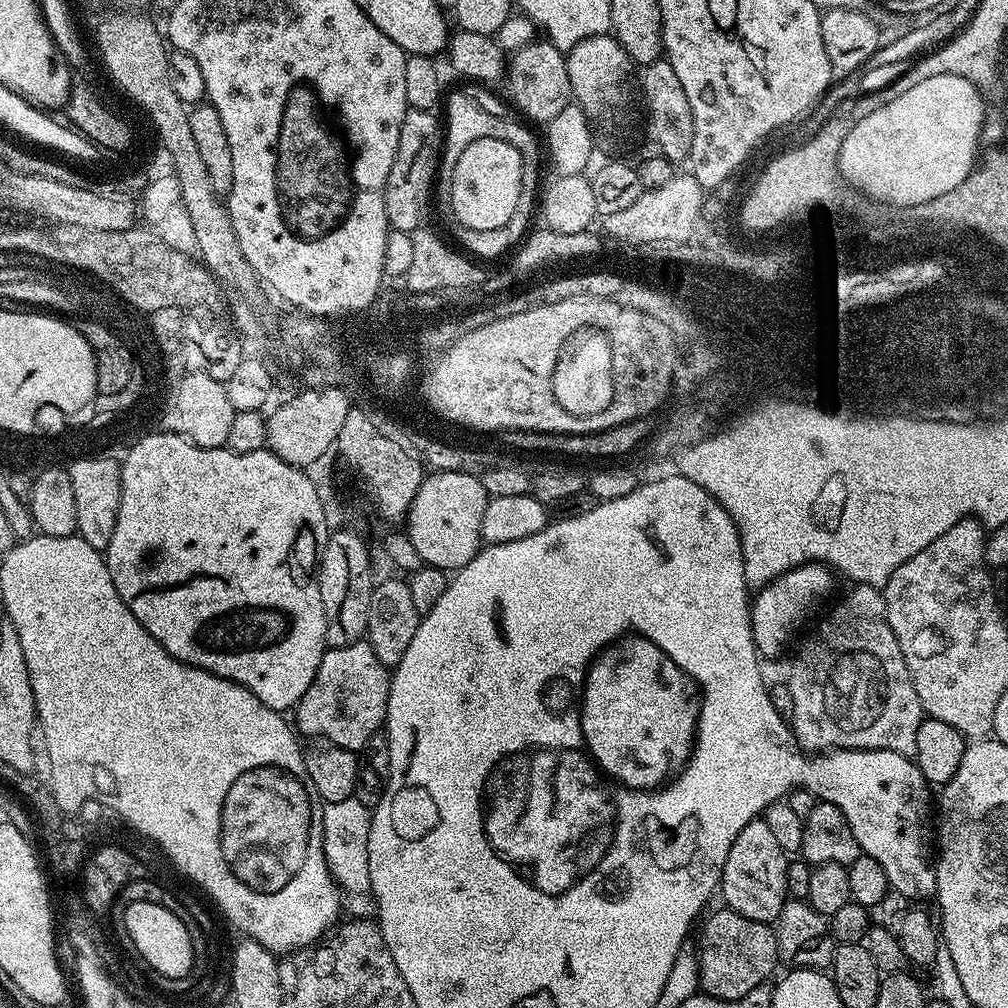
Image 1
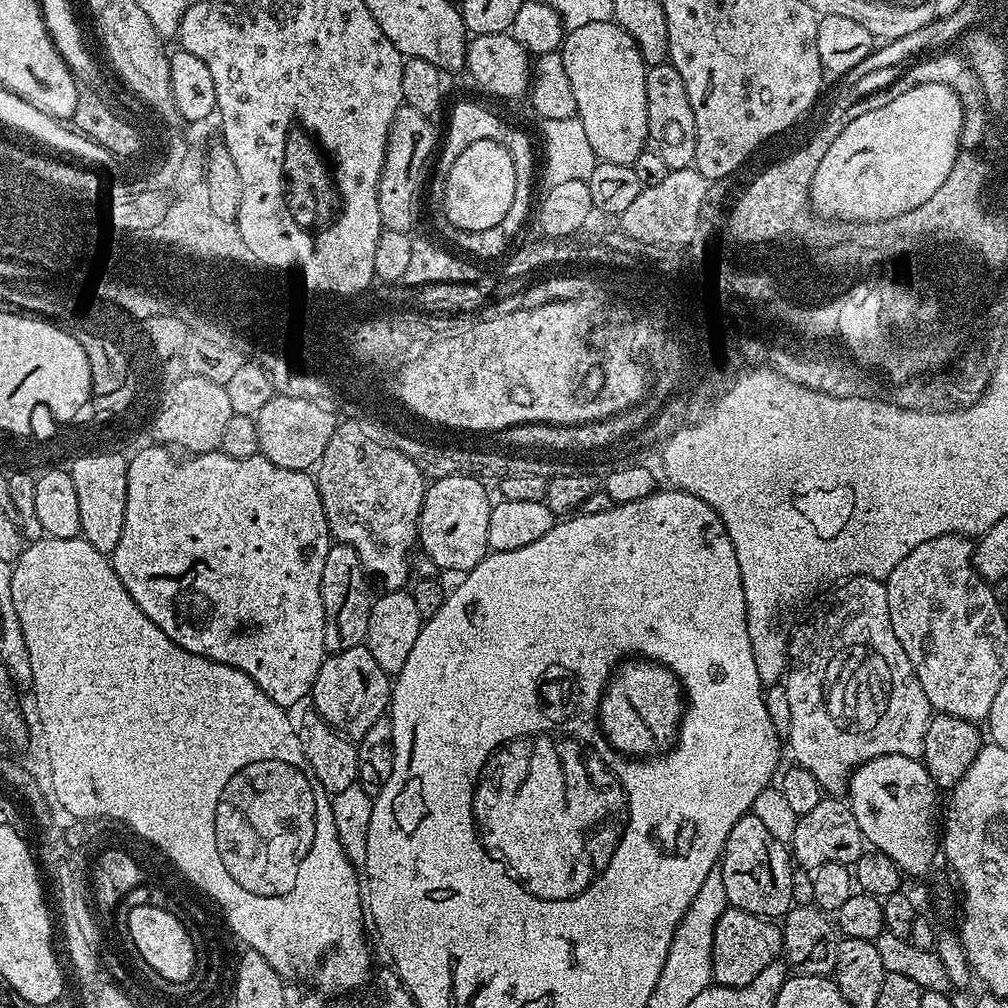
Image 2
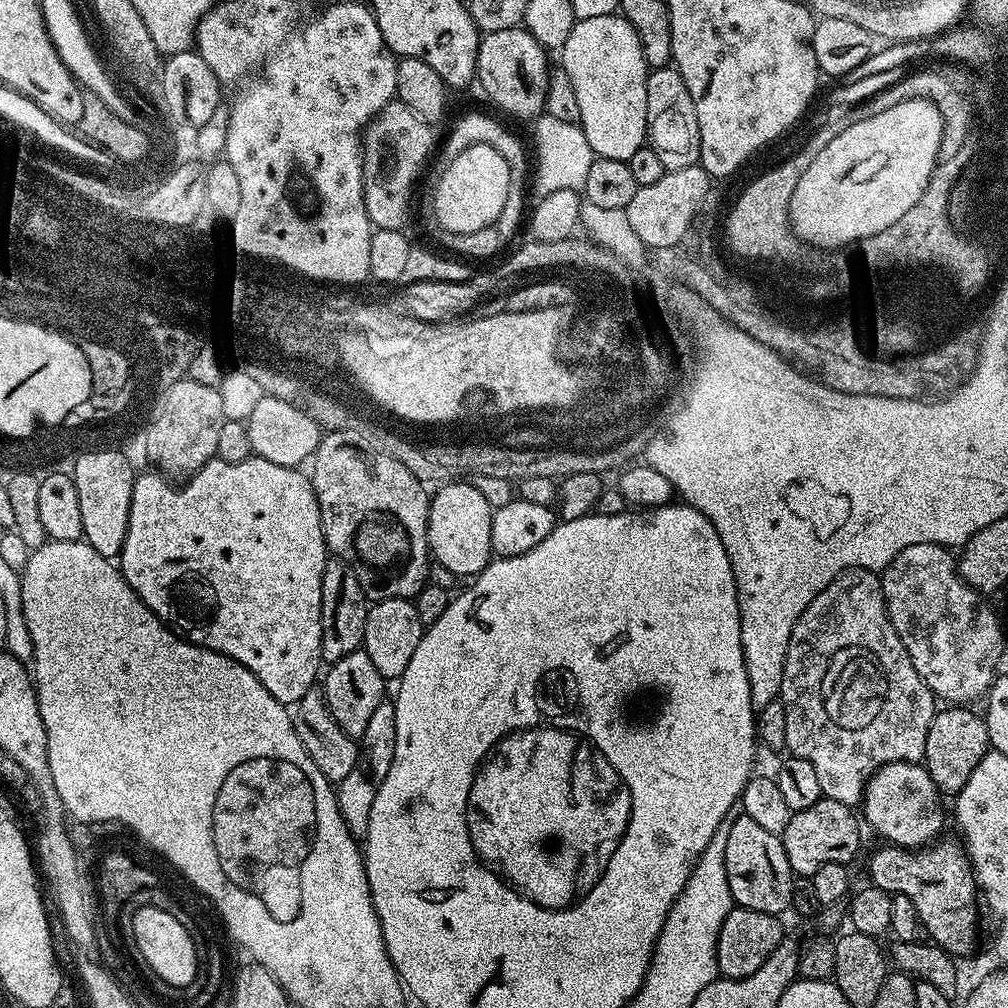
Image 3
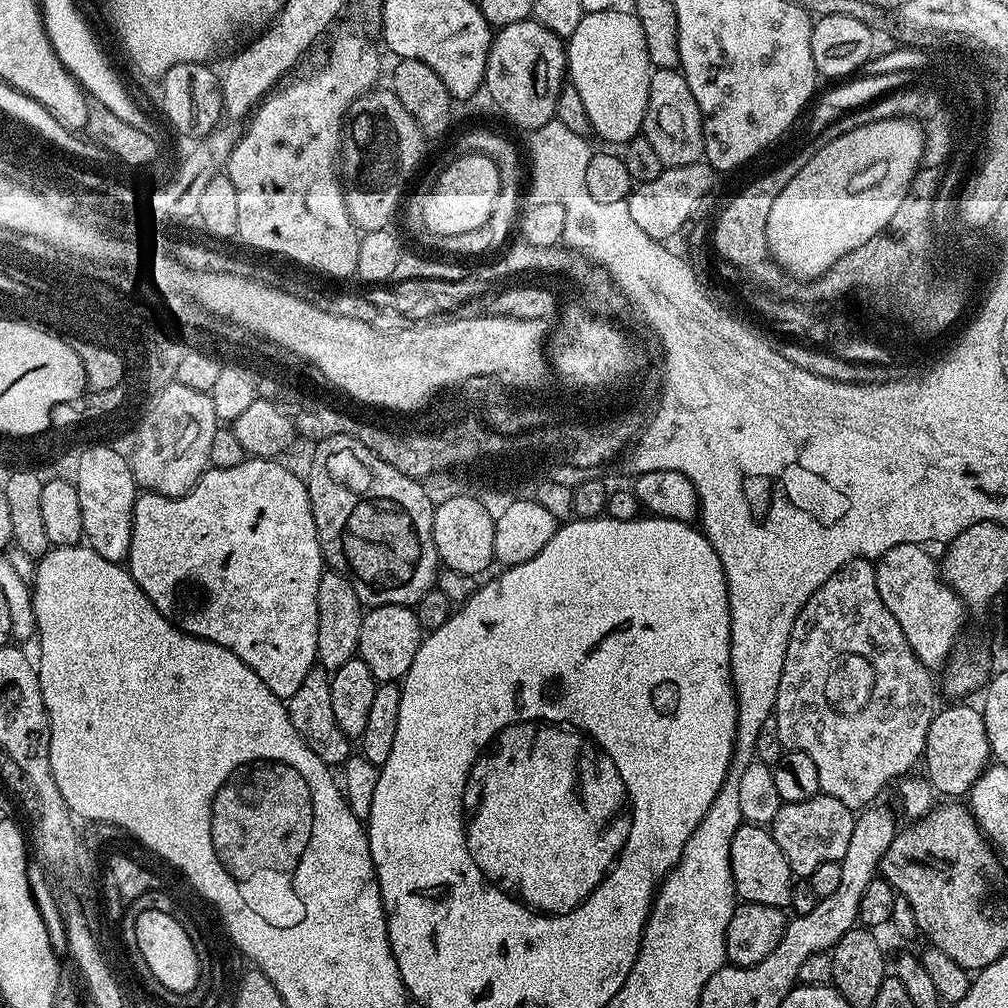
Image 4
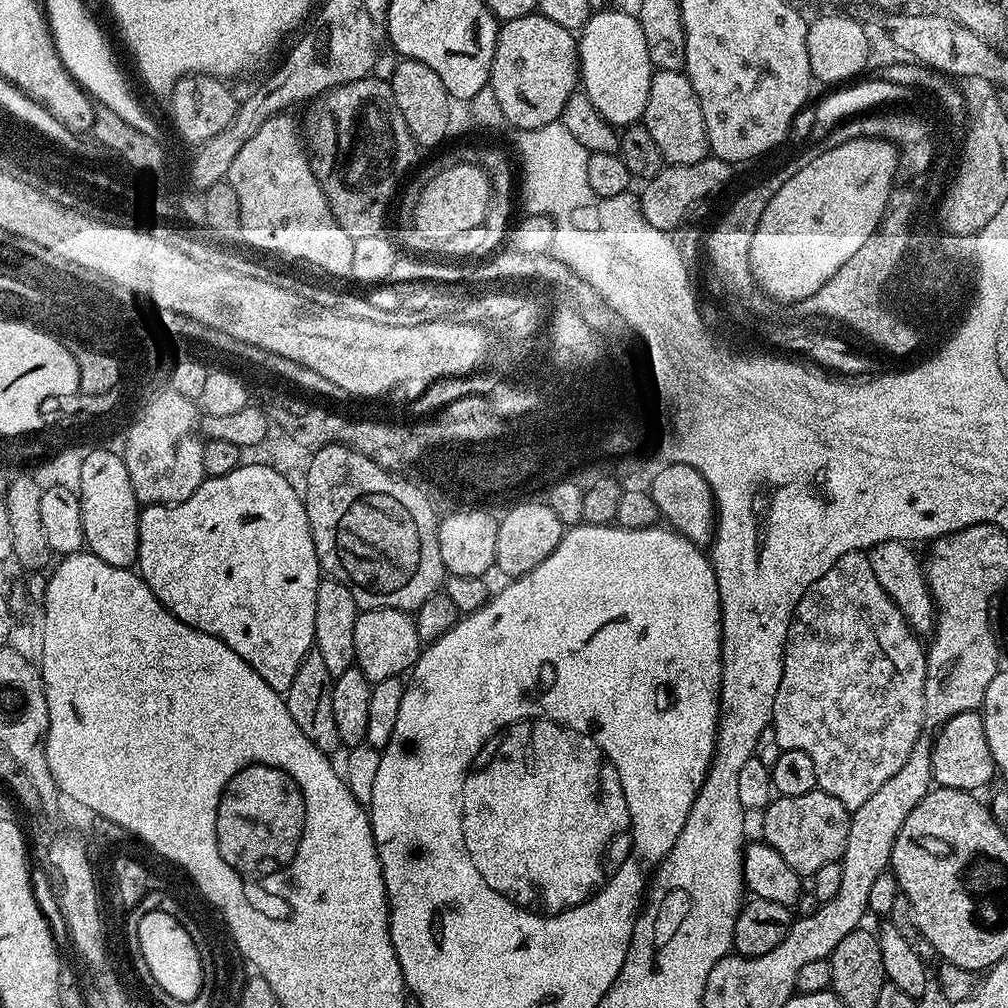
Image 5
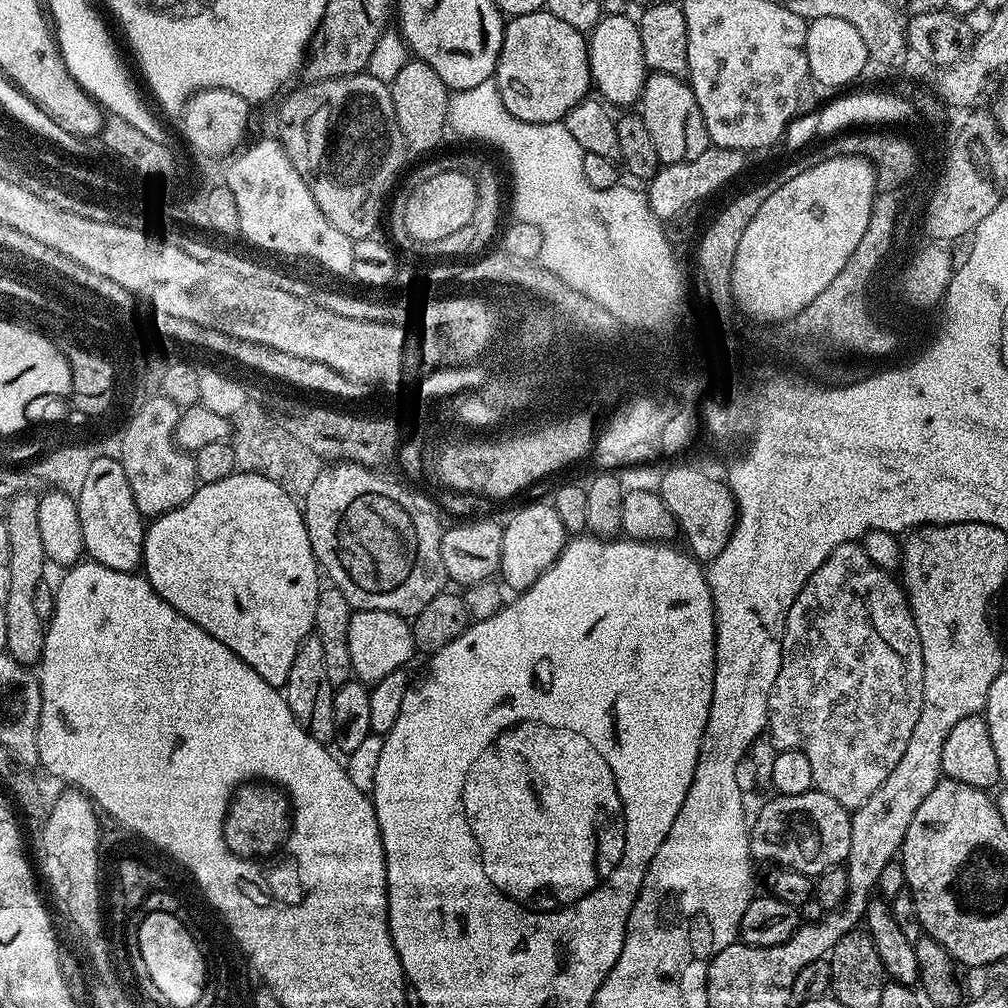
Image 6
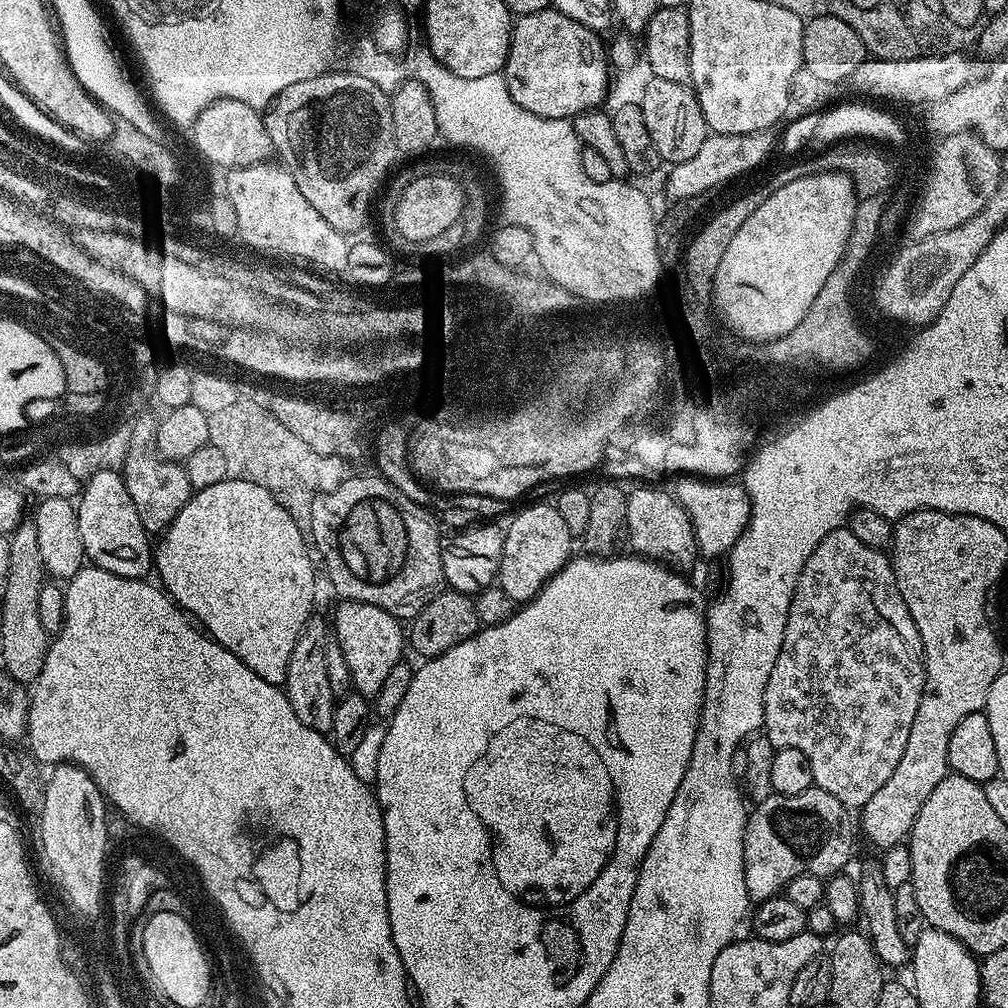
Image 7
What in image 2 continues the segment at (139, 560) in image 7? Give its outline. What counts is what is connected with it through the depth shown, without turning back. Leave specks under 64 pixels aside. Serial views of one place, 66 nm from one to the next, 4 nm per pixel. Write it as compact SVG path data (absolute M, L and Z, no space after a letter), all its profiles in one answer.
M95 456L93 460L79 460L76 464L76 485L74 490L80 495L82 526L80 536L94 550L110 554L122 538L122 526L126 518L126 486L128 485L128 461L126 458L106 458Z

